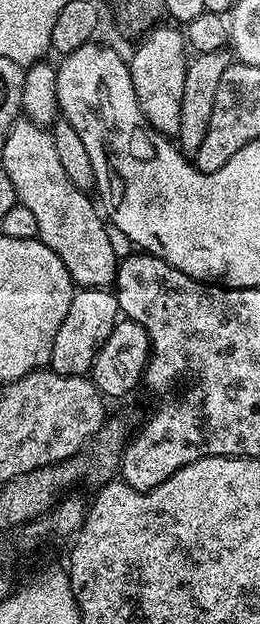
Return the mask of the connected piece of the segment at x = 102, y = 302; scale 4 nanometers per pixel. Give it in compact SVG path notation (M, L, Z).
M86 287L74 290L73 300L67 308L67 317L55 333L55 345L51 345L48 366L60 375L88 376L93 370L93 362L103 349L103 341L111 337L111 329L119 321L117 297L112 290L103 287Z

